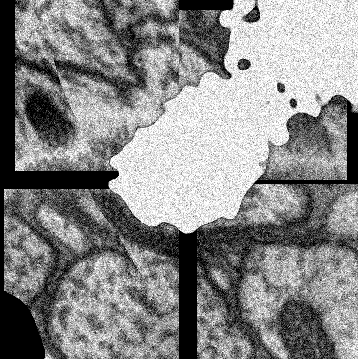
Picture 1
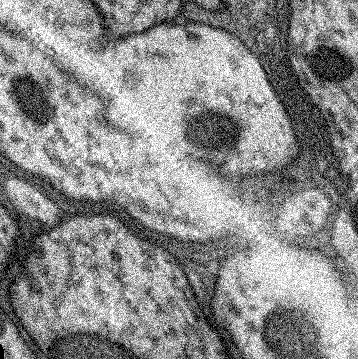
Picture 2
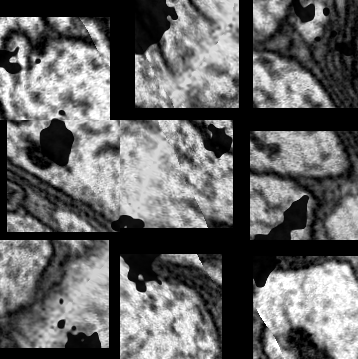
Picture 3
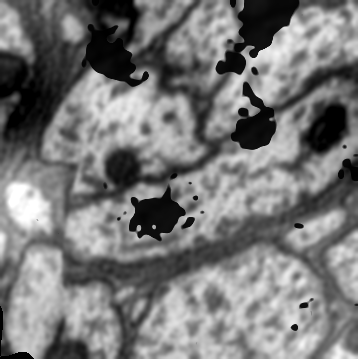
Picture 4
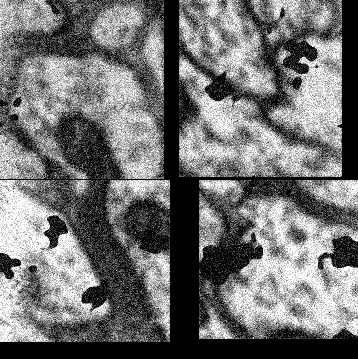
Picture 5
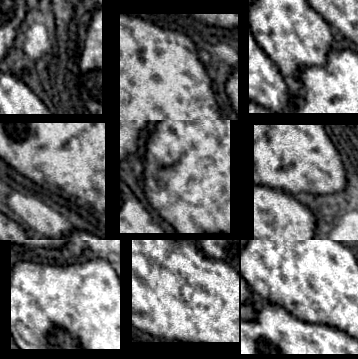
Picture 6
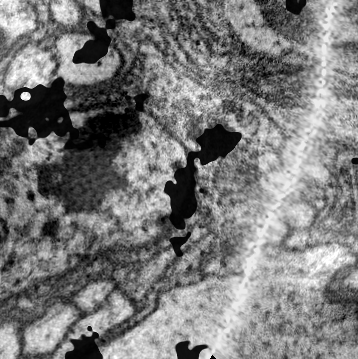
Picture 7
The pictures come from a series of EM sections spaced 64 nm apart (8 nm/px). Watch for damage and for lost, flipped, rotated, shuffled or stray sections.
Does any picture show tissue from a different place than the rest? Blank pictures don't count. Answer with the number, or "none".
7

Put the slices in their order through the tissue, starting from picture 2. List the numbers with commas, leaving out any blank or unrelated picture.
2, 5, 1, 4, 6, 3

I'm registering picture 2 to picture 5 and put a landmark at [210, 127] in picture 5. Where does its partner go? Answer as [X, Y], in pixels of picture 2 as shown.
[68, 136]

